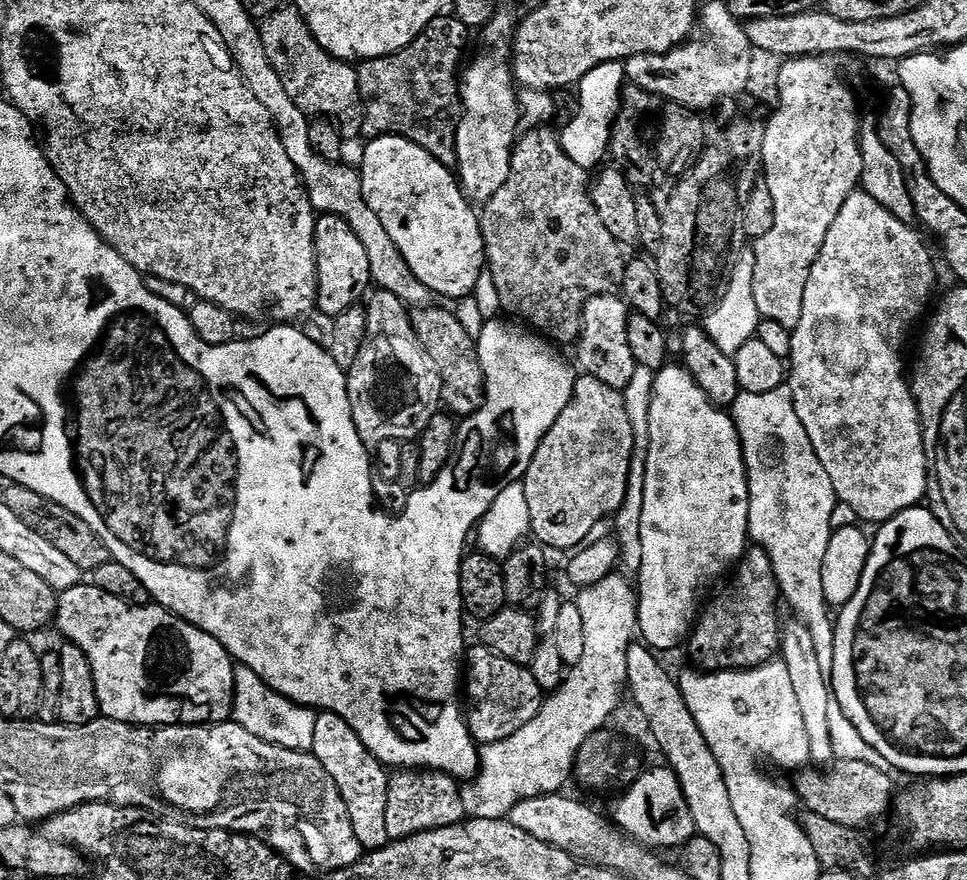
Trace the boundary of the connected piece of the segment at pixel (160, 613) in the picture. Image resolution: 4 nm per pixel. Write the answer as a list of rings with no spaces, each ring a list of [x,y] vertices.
[[[82,582],[59,593],[56,602],[55,627],[60,627],[63,639],[78,646],[92,667],[101,713],[107,719],[137,726],[207,726],[225,723],[232,715],[232,691],[236,668],[231,656],[210,634],[198,626],[181,620],[167,608],[149,602],[143,606],[128,604],[106,590]]]

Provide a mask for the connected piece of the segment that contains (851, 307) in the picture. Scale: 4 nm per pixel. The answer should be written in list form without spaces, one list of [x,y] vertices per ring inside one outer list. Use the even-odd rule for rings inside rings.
[[[863,190],[851,192],[842,210],[838,210],[838,218],[834,218],[834,226],[830,226],[826,234],[826,242],[822,242],[822,250],[806,282],[806,294],[802,298],[802,318],[798,326],[791,329],[790,391],[794,410],[798,410],[798,418],[806,430],[806,438],[810,438],[810,446],[814,446],[814,454],[818,454],[818,462],[822,462],[826,474],[830,474],[830,482],[834,482],[837,501],[843,507],[845,504],[854,515],[869,520],[873,526],[894,519],[898,513],[905,512],[907,508],[917,507],[923,501],[920,499],[923,498],[924,491],[930,488],[930,461],[928,455],[924,453],[924,427],[920,425],[919,415],[880,416],[880,408],[887,406],[888,395],[892,392],[892,371],[900,364],[900,344],[896,340],[902,339],[912,324],[911,318],[904,313],[904,300],[899,296],[899,292],[920,292],[921,298],[928,300],[932,296],[932,287],[936,284],[936,268],[932,265],[932,256],[914,231],[916,230],[911,225],[894,218],[884,206],[878,206],[878,202],[870,198],[870,194],[866,194]]]

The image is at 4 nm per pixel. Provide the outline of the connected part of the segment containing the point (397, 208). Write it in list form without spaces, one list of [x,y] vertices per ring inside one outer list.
[[[380,136],[376,140],[368,140],[365,145],[364,161],[358,164],[362,194],[370,210],[374,210],[382,226],[386,226],[386,234],[390,234],[394,246],[398,246],[402,258],[406,258],[406,266],[410,266],[418,282],[425,284],[437,297],[445,296],[459,302],[473,295],[478,278],[486,271],[484,239],[477,209],[460,189],[453,169],[438,162],[438,158],[422,150],[422,146],[414,146],[414,142],[401,136]]]

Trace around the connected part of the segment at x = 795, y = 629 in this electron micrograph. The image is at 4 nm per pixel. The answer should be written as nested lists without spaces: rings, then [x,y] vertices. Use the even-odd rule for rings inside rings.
[[[792,618],[789,624],[787,621],[783,625],[779,651],[782,653],[786,670],[790,670],[790,682],[794,682],[794,695],[798,697],[798,707],[802,709],[802,723],[806,726],[806,734],[810,741],[811,763],[816,766],[831,765],[837,757],[831,744],[830,723],[826,716],[829,709],[830,680],[822,670],[822,666],[818,666],[818,652],[814,650],[814,640],[810,638],[810,630],[801,624],[799,619]]]

